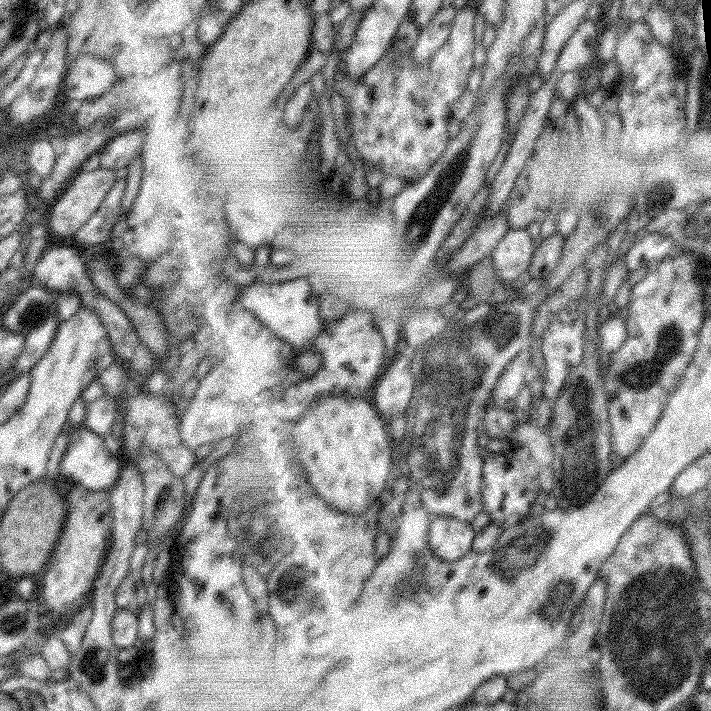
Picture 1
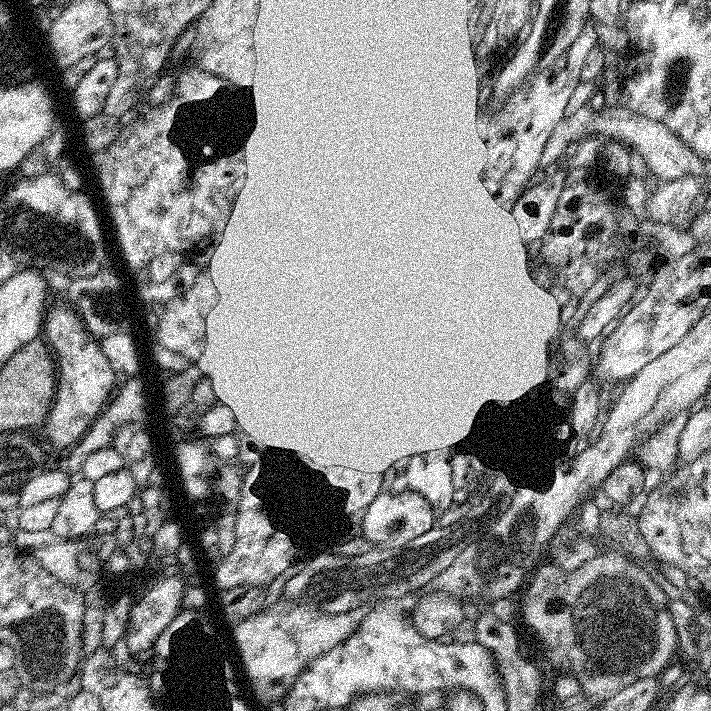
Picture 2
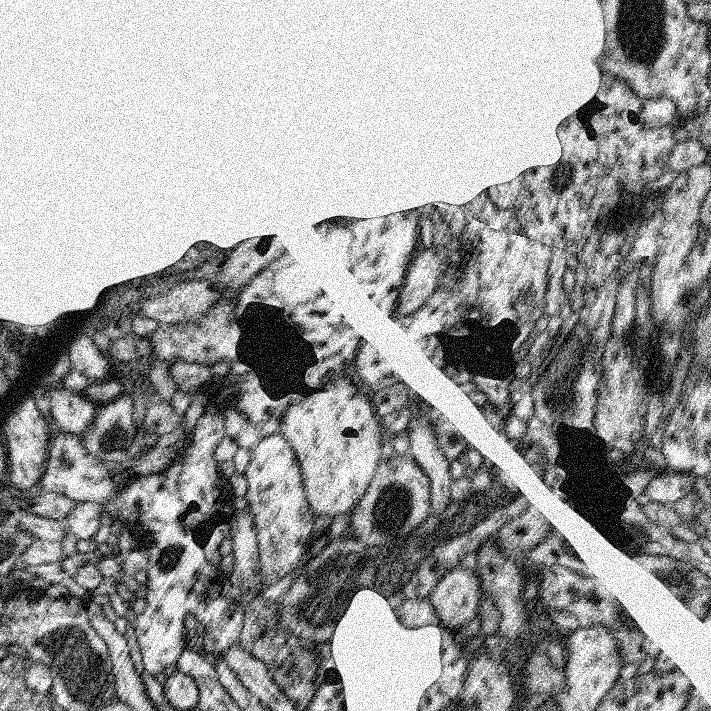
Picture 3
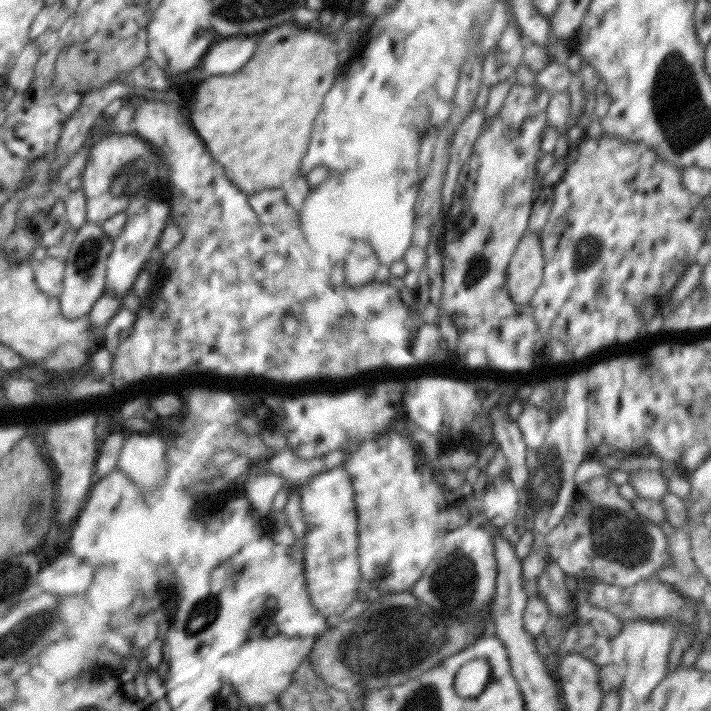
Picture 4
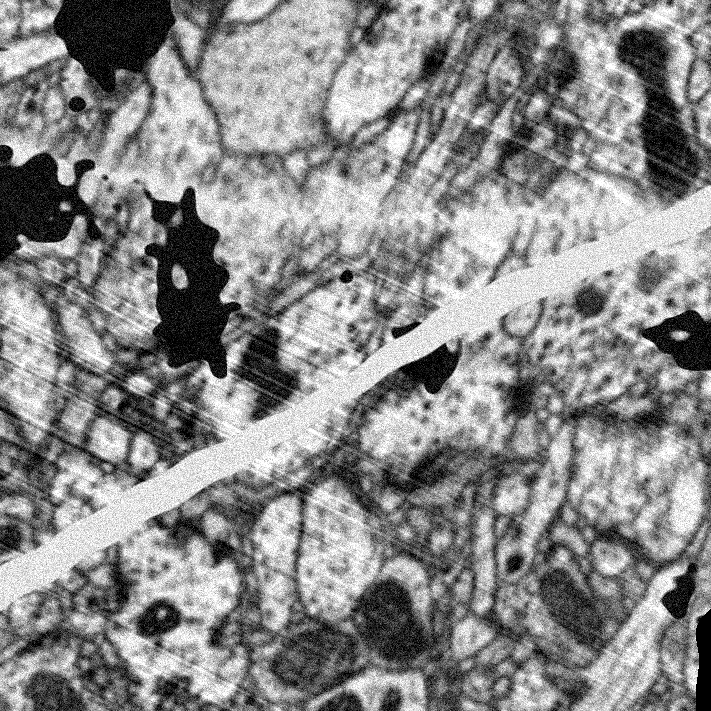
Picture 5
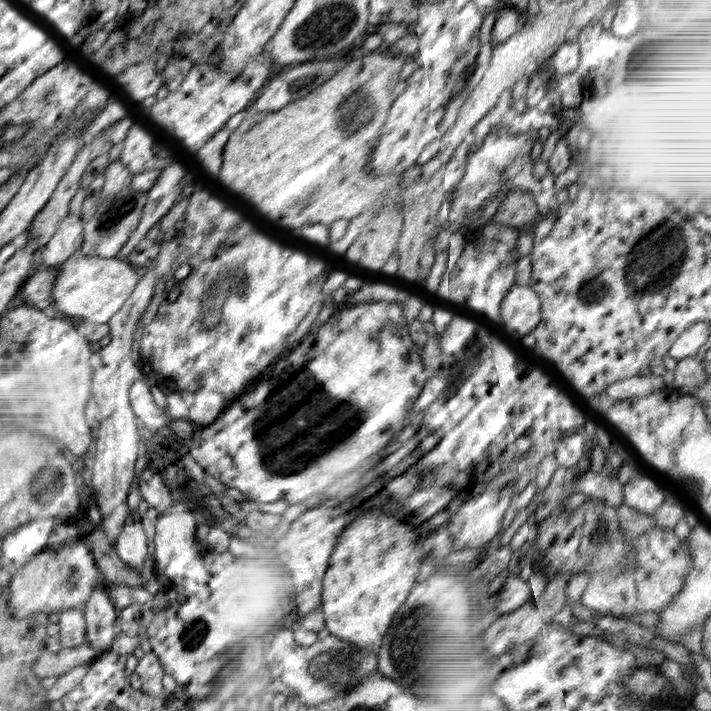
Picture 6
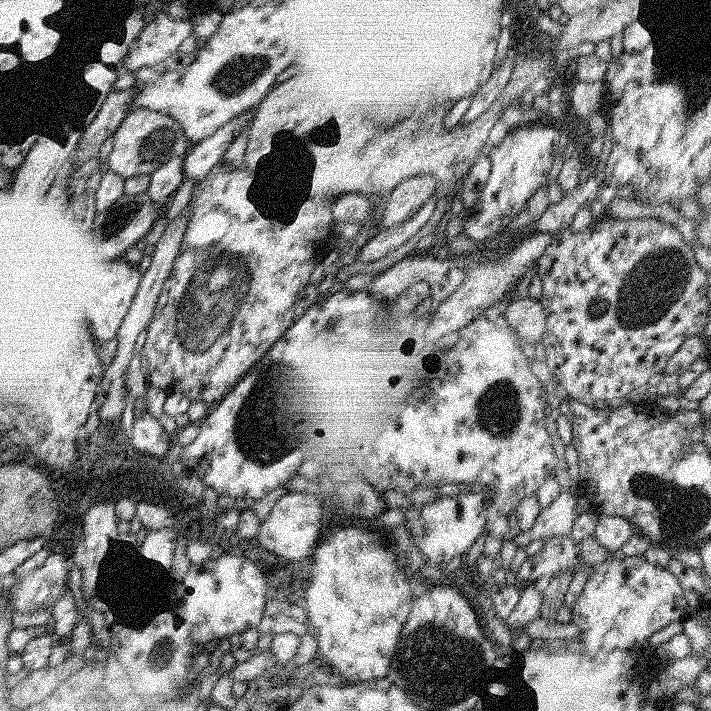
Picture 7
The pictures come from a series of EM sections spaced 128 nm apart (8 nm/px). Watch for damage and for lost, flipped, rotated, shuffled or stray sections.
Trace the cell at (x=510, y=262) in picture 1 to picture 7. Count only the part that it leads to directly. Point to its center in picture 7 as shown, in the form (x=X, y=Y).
(x=527, y=319)

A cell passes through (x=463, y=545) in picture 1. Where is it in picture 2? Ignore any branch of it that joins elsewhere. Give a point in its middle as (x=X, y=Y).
(x=395, y=521)

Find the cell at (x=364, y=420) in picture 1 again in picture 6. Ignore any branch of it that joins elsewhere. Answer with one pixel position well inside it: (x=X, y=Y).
(x=372, y=573)

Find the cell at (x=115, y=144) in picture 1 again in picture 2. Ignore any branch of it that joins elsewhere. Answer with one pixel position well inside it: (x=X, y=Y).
(x=147, y=15)

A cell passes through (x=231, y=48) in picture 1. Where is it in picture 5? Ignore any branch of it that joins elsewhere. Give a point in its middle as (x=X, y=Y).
(x=267, y=83)

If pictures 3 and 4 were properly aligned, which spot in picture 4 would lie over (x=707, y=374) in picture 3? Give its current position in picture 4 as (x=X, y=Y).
(x=699, y=365)

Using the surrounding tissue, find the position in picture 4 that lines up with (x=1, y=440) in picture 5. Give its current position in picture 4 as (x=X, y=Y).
(x=36, y=489)

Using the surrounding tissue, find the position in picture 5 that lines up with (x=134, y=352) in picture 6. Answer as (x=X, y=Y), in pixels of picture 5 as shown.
(x=99, y=313)

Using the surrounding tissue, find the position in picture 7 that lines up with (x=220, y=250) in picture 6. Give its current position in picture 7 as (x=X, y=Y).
(x=209, y=255)

